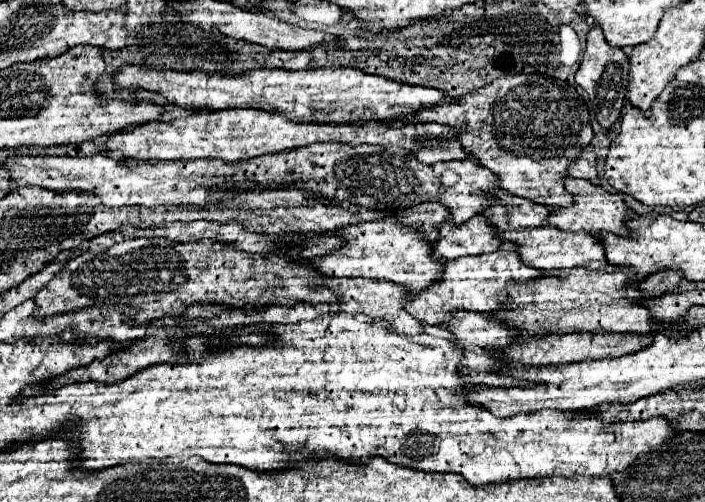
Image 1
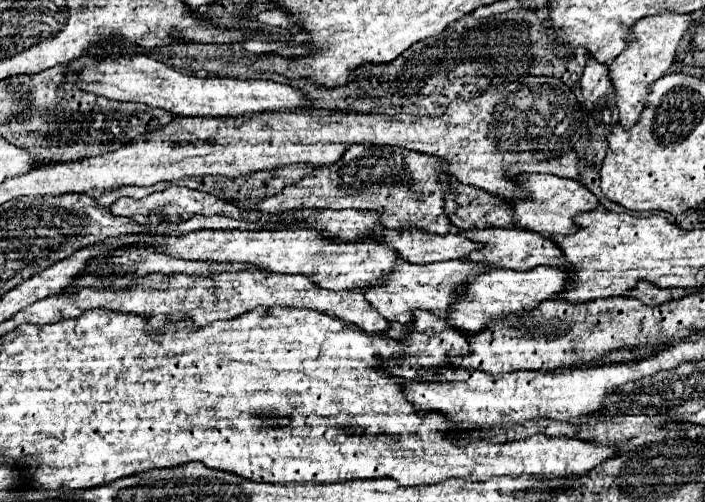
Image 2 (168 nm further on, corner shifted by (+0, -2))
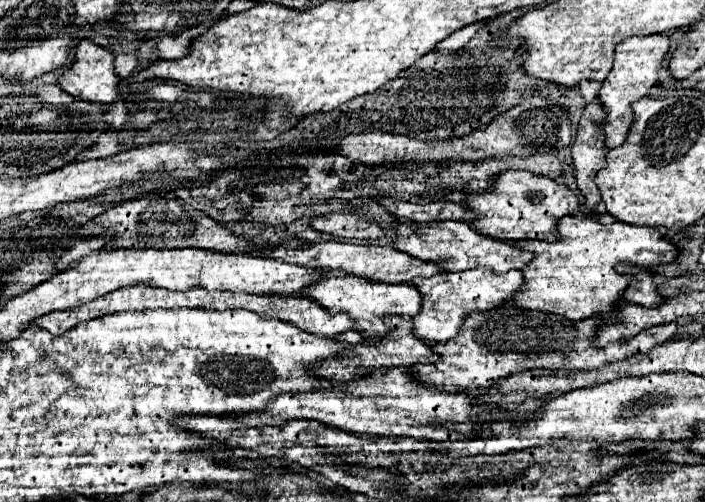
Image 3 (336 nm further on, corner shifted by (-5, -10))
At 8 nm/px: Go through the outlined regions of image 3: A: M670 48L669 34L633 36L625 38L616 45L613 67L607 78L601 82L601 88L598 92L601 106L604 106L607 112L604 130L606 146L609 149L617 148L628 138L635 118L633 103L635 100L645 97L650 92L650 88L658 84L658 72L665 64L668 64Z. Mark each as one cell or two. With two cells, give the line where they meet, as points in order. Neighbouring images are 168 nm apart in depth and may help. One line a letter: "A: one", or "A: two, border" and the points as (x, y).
A: one

